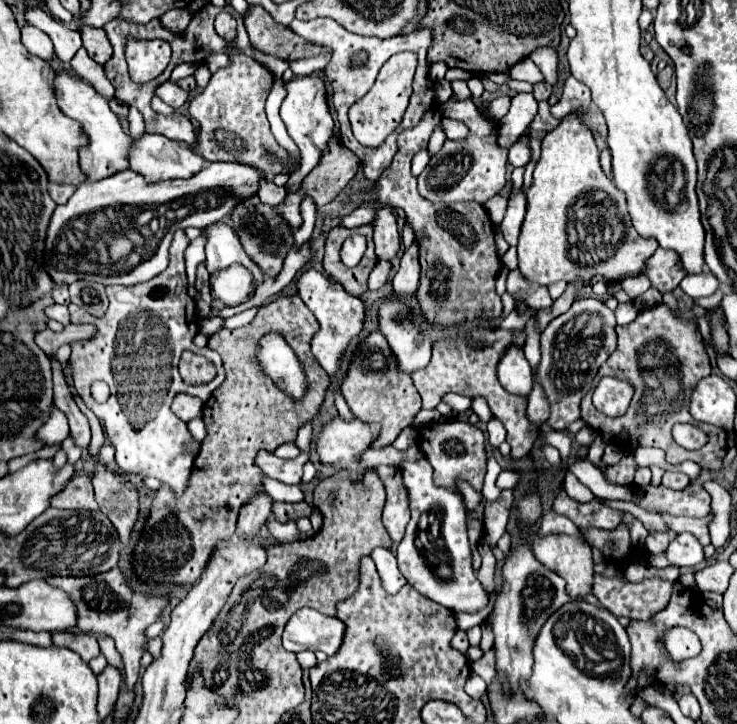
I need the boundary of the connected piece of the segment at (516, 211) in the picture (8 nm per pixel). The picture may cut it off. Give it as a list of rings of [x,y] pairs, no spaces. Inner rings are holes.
[[[521,192],[509,196],[509,208],[507,208],[507,214],[501,222],[501,232],[503,232],[505,240],[509,242],[509,246],[517,246],[519,228],[521,228],[521,222],[525,218],[525,206],[527,206],[527,202],[525,202],[525,196]]]

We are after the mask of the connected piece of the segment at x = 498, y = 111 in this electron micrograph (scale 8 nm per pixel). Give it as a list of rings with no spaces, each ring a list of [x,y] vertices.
[[[499,96],[491,102],[489,112],[491,112],[491,116],[501,120],[505,116],[505,112],[509,112],[509,108],[511,108],[511,96]]]

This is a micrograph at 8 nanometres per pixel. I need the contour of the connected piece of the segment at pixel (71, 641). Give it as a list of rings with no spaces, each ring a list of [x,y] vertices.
[[[55,632],[53,634],[53,646],[69,648],[77,652],[85,662],[99,656],[99,644],[97,638],[91,634],[73,634],[73,632]]]

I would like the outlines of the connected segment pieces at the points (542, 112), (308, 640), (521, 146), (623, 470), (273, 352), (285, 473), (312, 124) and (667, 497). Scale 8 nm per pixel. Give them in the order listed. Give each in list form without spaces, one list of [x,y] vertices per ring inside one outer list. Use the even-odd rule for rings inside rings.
[[[539,102],[539,112],[533,118],[533,122],[531,122],[531,130],[545,130],[545,132],[549,132],[549,130],[553,130],[553,126],[557,126],[557,122],[559,120],[555,120],[549,114],[549,106],[545,102]]]
[[[313,608],[297,610],[285,630],[283,630],[283,648],[289,652],[303,650],[321,650],[327,656],[333,656],[345,636],[345,624],[335,616],[325,616]]]
[[[521,138],[517,140],[511,148],[509,148],[509,162],[513,166],[525,166],[529,162],[529,138]]]
[[[625,452],[619,464],[603,468],[603,476],[605,476],[605,480],[611,482],[611,484],[629,486],[629,484],[633,482],[635,468],[637,468],[637,464],[635,464],[635,460],[633,460],[633,454],[631,454],[631,452]]]
[[[267,334],[259,344],[261,352],[257,358],[261,368],[275,378],[281,390],[293,398],[301,398],[305,392],[305,374],[289,344],[279,334]]]
[[[259,450],[257,452],[257,466],[271,478],[275,480],[281,480],[285,484],[299,484],[301,482],[301,476],[303,476],[303,464],[307,462],[307,454],[301,454],[293,460],[283,460],[283,458],[277,458],[273,452],[267,452],[267,450]]]
[[[311,76],[295,78],[291,82],[285,82],[285,90],[287,90],[287,96],[281,104],[281,118],[287,126],[289,136],[301,150],[301,168],[297,174],[290,175],[286,185],[286,190],[292,193],[300,188],[303,178],[319,164],[323,152],[327,150],[327,144],[333,138],[333,118],[329,114],[327,100],[325,100],[323,78],[311,78]]]
[[[693,482],[685,490],[669,490],[669,488],[653,488],[643,486],[635,492],[627,494],[627,502],[633,502],[647,512],[655,514],[673,514],[673,516],[687,516],[687,518],[705,518],[709,514],[711,496],[707,490]]]

